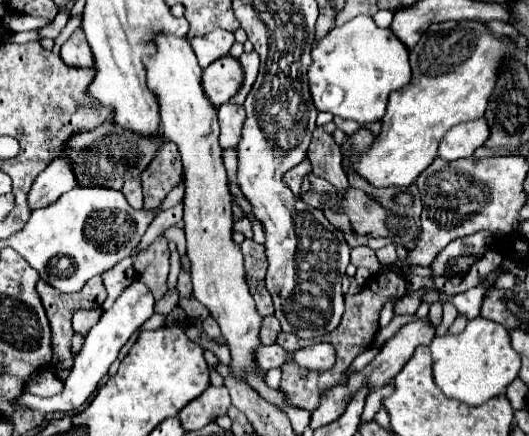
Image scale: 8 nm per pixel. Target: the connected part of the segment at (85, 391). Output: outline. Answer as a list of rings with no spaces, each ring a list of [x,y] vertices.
[[[133,281],[127,289],[123,289],[123,293],[117,297],[117,301],[113,303],[113,307],[109,311],[103,313],[103,317],[99,319],[99,323],[89,331],[89,335],[85,337],[83,349],[79,351],[79,355],[75,355],[75,363],[71,369],[71,375],[65,381],[65,391],[61,395],[55,395],[51,399],[43,399],[39,395],[33,393],[23,393],[17,399],[17,405],[21,409],[33,409],[33,411],[41,411],[41,413],[51,413],[51,411],[73,411],[77,407],[81,407],[89,395],[97,389],[99,381],[107,375],[111,363],[117,359],[121,347],[129,341],[129,337],[153,315],[153,305],[155,299],[149,291],[149,287],[143,281]]]

